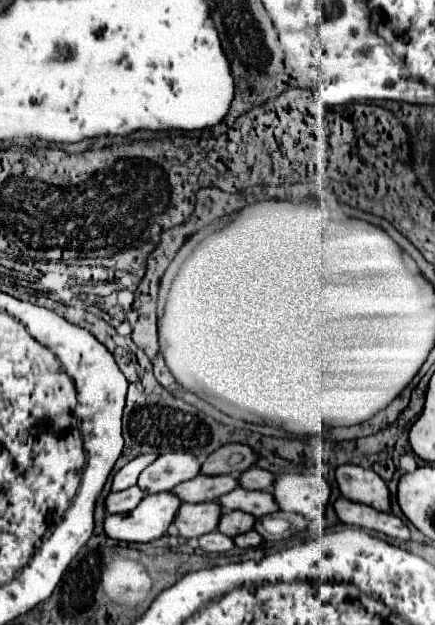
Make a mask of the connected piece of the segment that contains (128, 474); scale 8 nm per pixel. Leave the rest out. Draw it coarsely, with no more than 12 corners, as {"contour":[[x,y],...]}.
{"contour":[[141,454],[113,476],[113,492],[137,484],[159,454]]}

